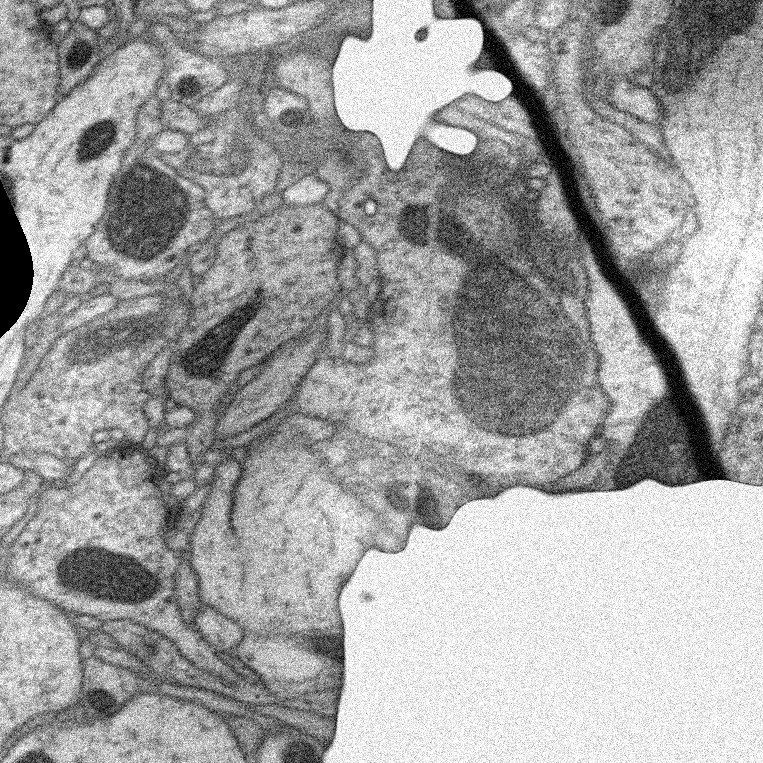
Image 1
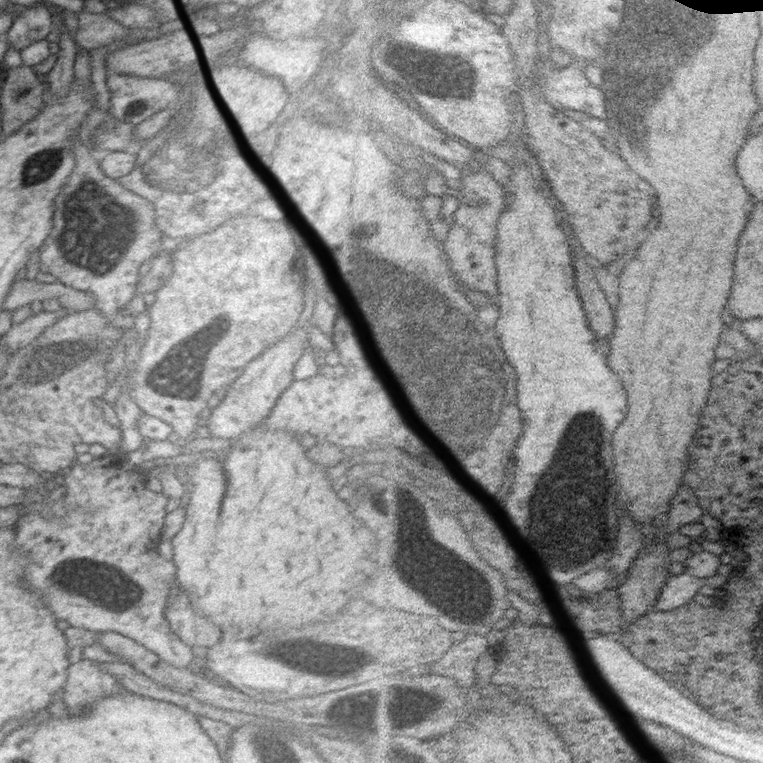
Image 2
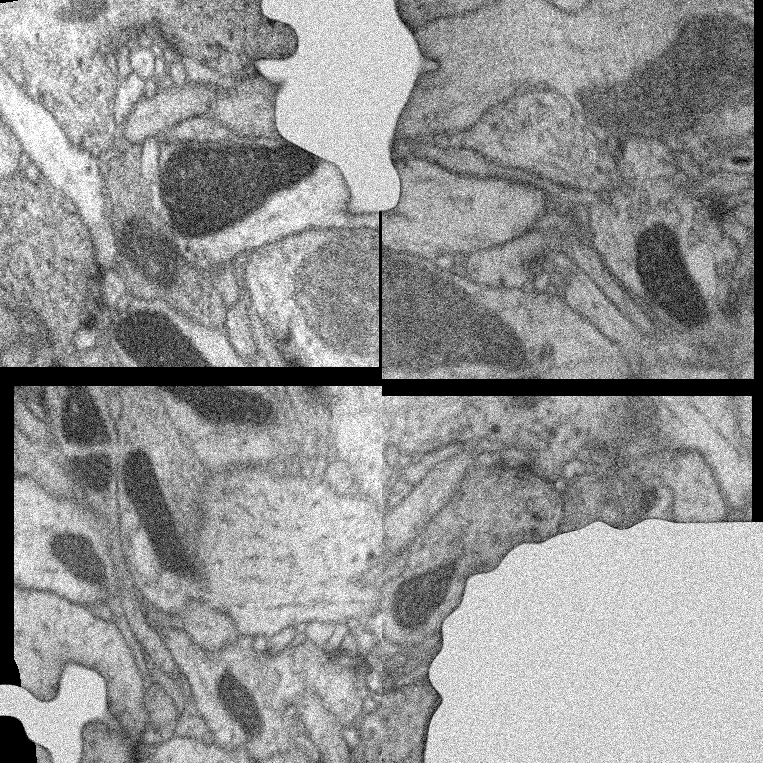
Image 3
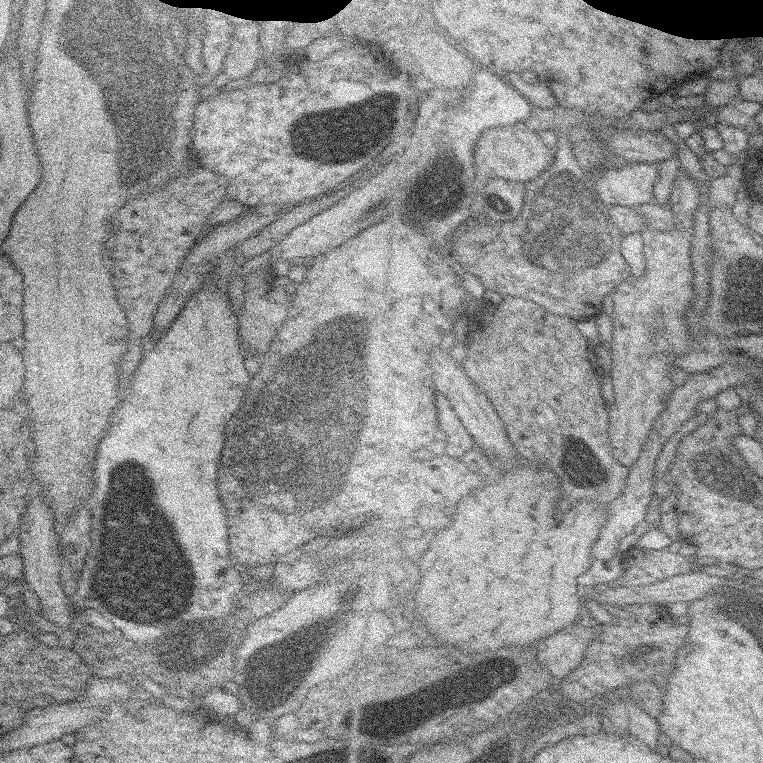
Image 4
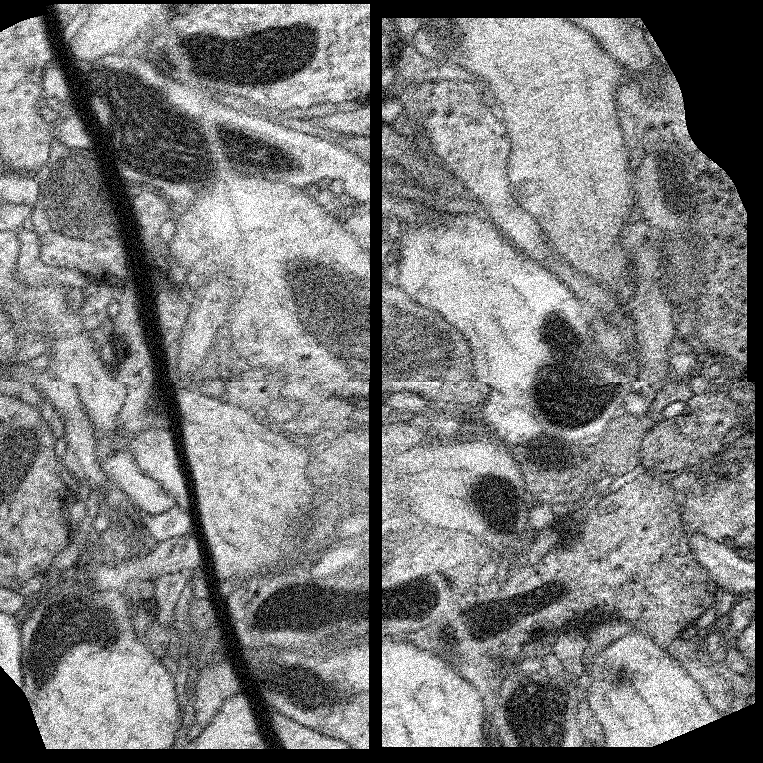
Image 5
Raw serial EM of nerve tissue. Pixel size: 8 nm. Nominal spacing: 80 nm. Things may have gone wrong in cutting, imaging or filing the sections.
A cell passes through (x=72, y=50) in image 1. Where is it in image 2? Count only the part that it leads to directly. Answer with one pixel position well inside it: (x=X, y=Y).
(x=23, y=93)

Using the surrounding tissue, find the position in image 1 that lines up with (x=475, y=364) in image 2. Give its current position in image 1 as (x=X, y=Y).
(x=554, y=343)

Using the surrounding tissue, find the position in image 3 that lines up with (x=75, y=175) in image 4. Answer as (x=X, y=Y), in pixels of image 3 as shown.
(x=579, y=47)

